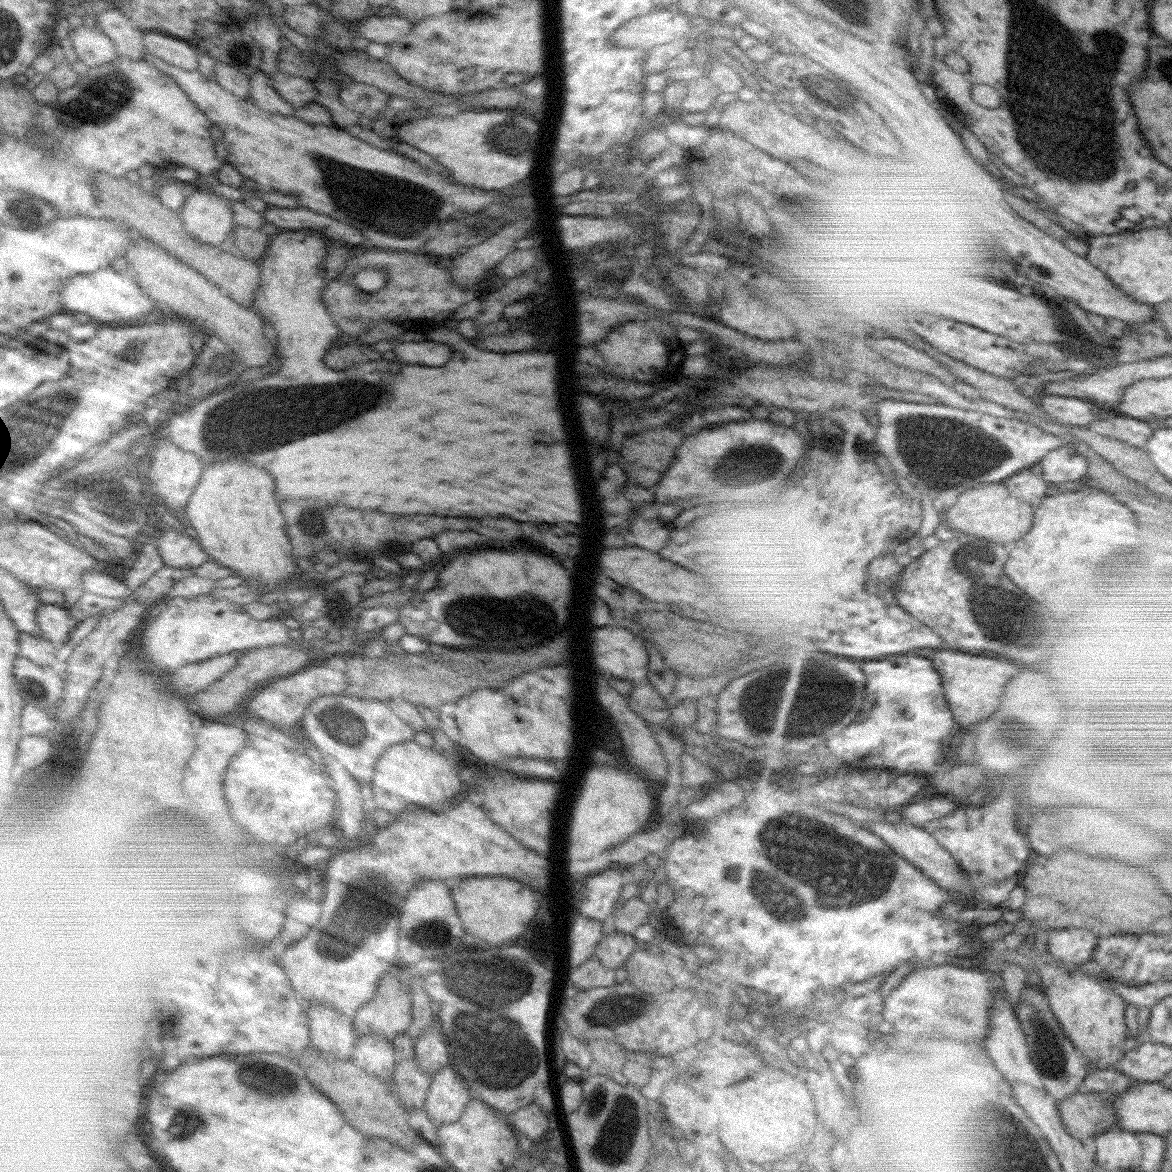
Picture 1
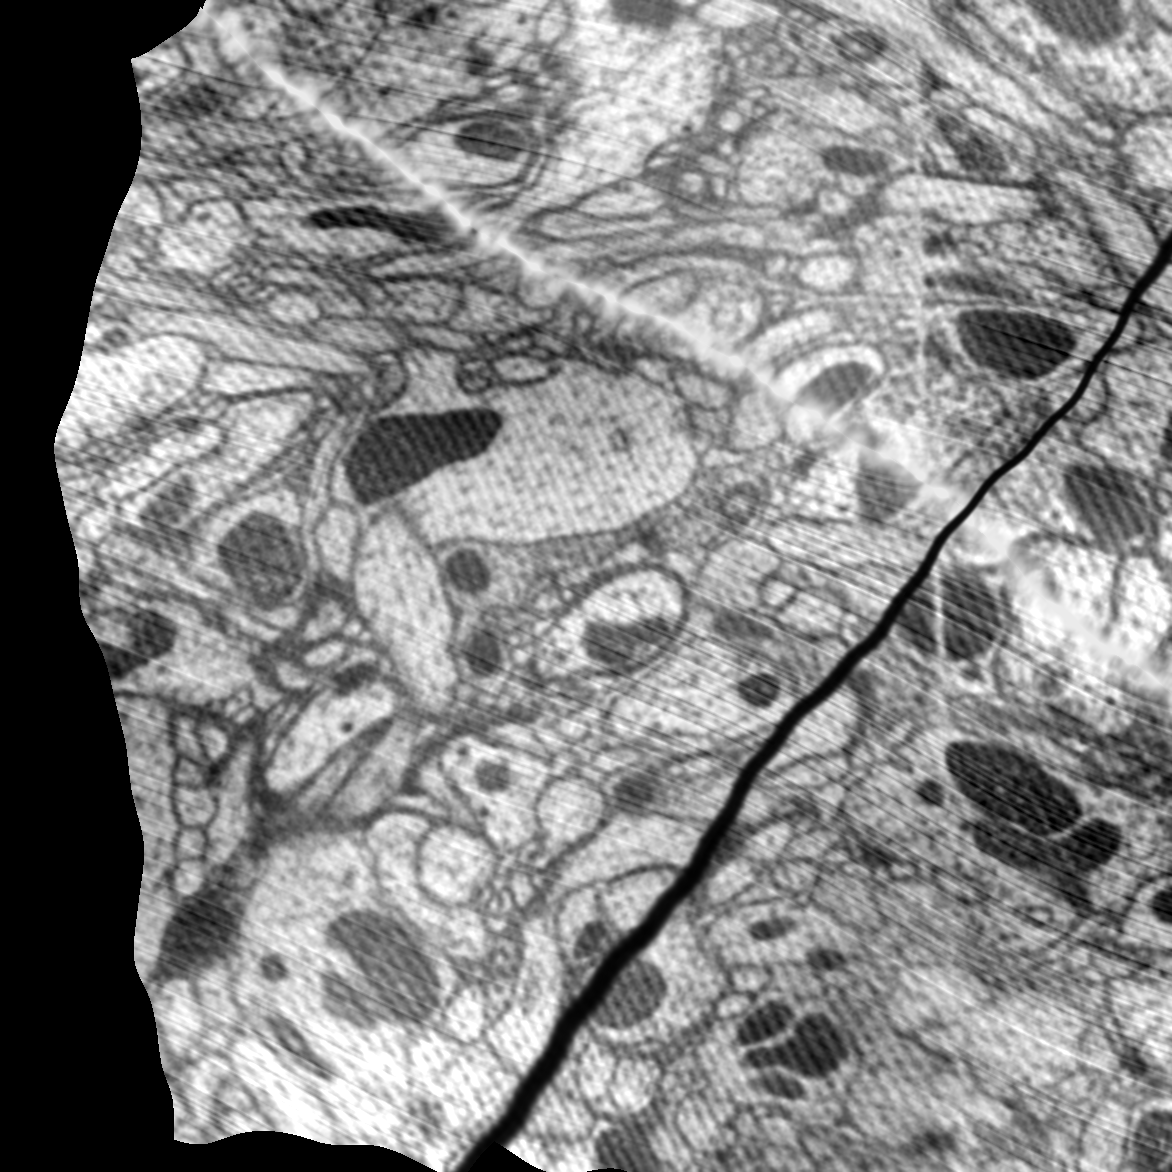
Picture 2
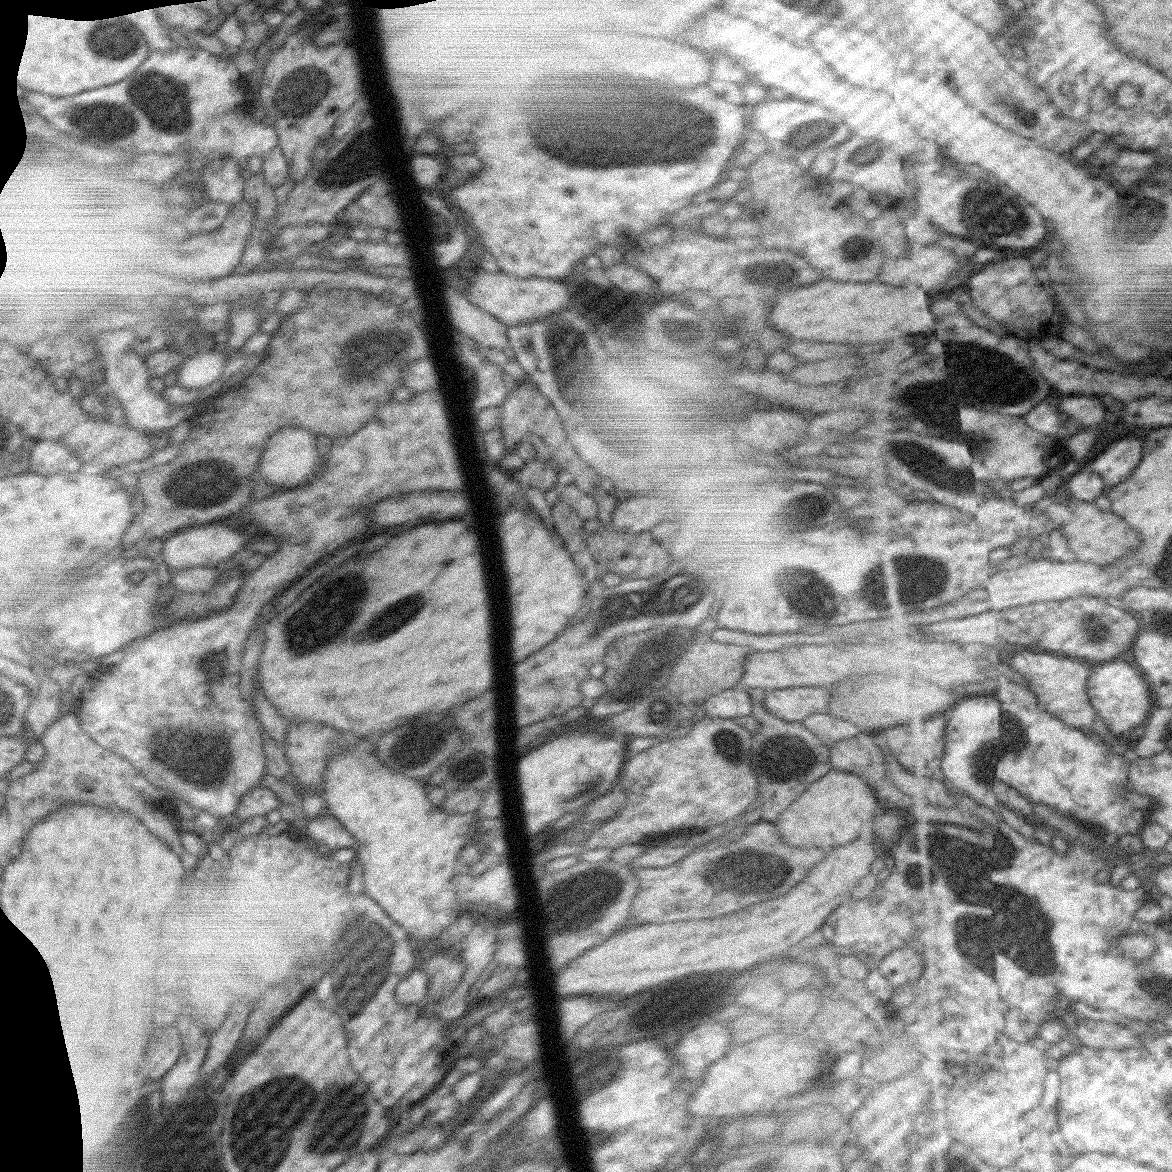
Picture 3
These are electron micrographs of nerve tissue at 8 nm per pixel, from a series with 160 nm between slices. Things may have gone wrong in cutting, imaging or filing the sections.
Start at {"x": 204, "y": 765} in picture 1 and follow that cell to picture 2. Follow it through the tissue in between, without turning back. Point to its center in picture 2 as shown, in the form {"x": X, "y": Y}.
{"x": 462, "y": 935}

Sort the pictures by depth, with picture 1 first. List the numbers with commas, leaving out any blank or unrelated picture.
1, 2, 3

